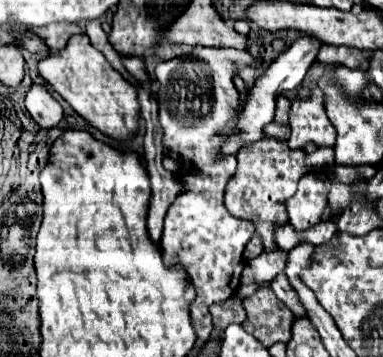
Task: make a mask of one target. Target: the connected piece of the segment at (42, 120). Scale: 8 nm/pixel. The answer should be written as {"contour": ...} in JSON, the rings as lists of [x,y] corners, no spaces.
{"contour":[[[35,84],[25,96],[25,108],[41,130],[55,128],[63,118],[63,108],[59,106],[59,102],[45,88]]]}

